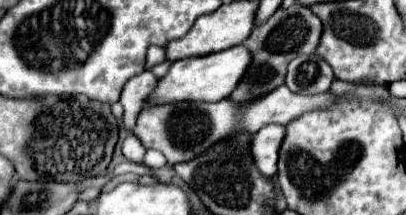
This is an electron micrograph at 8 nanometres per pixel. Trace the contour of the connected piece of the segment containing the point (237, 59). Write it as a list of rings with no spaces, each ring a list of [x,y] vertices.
[[[233,46],[223,52],[213,52],[207,56],[193,56],[173,62],[165,78],[159,80],[159,86],[149,96],[151,102],[183,102],[183,100],[201,100],[201,102],[219,102],[227,98],[241,78],[245,76],[251,64],[251,52],[245,46]]]

